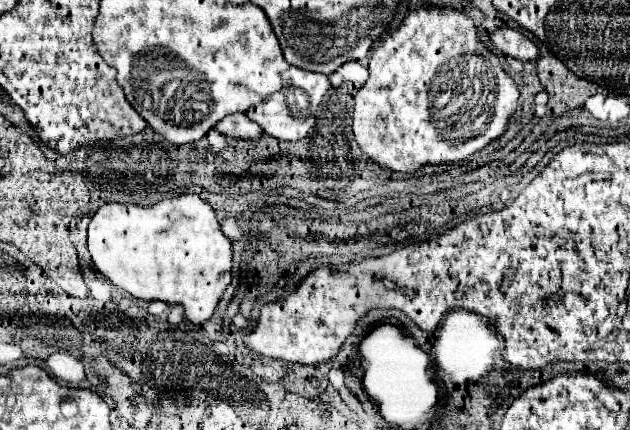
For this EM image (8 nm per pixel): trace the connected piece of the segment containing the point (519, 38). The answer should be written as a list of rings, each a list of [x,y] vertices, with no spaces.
[[[499,28],[495,32],[489,34],[491,42],[495,44],[495,48],[499,48],[505,56],[517,58],[521,62],[535,62],[539,58],[539,48],[535,46],[535,42],[513,28]]]

